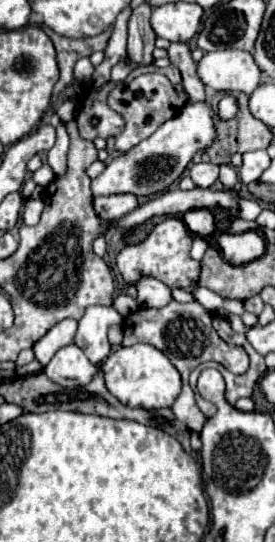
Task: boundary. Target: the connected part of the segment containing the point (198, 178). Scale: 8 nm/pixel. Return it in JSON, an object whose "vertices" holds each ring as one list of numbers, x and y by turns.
{"vertices":[[196,163,190,169,190,177,196,183,196,187,208,189,218,179,218,165,212,165,212,163]]}

